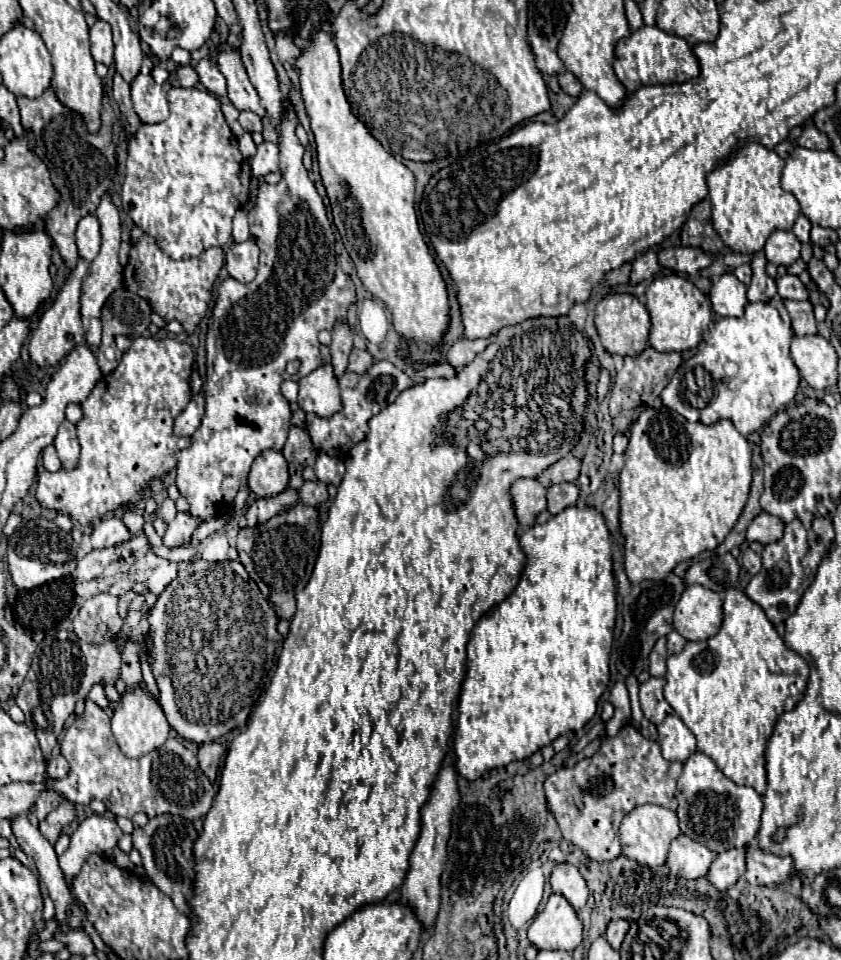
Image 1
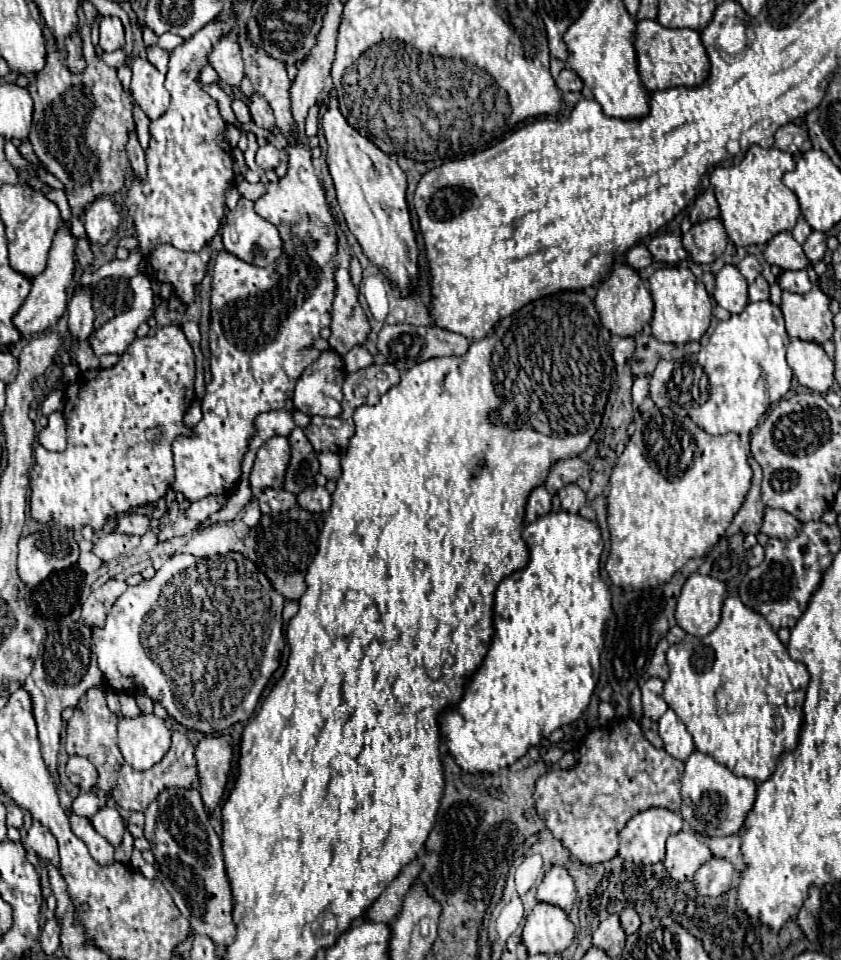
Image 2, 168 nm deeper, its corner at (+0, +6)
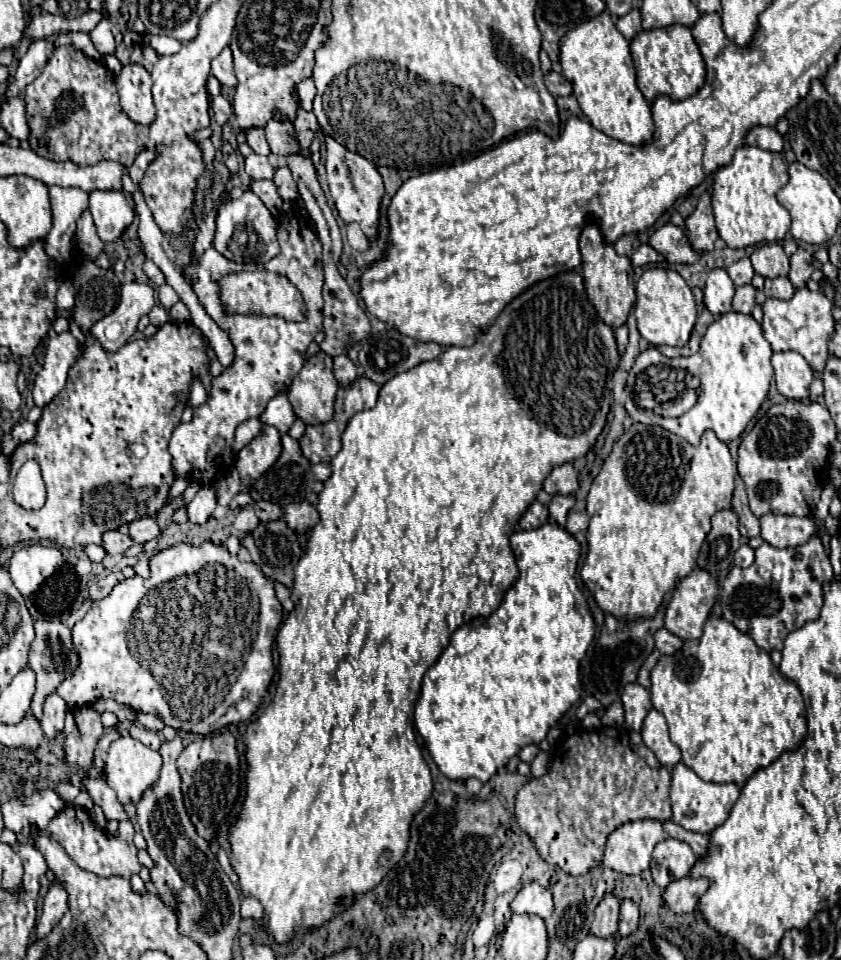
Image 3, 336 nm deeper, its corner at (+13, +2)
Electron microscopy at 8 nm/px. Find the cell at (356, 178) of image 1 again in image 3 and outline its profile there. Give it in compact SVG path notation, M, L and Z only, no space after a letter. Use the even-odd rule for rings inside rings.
M325 136L325 146L327 146L327 162L325 162L327 182L331 188L331 198L339 210L339 216L347 224L357 222L365 232L365 236L373 240L377 234L375 226L379 226L379 204L385 194L381 174L369 160L365 160L355 152L349 152L345 146L337 144L331 136Z

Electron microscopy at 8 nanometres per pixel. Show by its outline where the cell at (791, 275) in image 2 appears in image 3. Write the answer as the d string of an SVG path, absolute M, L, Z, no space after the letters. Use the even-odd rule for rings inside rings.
M773 278L773 280L765 280L765 288L763 288L767 298L781 298L781 300L789 300L795 294L793 284L789 284L787 278Z

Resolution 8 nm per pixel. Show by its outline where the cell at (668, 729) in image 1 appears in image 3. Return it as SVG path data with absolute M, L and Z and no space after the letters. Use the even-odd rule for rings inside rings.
M651 710L643 722L643 744L657 756L657 760L667 766L673 768L677 762L681 762L681 750L669 740L669 732L667 732L667 722L661 716L661 712Z

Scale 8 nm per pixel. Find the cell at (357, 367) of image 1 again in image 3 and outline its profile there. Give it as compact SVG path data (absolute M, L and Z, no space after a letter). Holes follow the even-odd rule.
M345 354L335 358L335 378L337 378L337 382L341 386L349 386L349 384L353 384L359 378L357 366Z

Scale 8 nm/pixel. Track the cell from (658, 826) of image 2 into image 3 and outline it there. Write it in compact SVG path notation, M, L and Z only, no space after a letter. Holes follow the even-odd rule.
M635 820L619 826L607 838L603 866L623 874L641 874L649 868L655 844L665 840L659 820Z

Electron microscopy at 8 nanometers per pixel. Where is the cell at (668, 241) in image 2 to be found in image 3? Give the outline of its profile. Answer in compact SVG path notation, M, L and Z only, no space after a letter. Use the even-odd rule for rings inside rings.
M665 224L653 232L649 244L667 260L667 262L683 262L693 264L701 258L701 254L689 244L687 232L683 226Z

